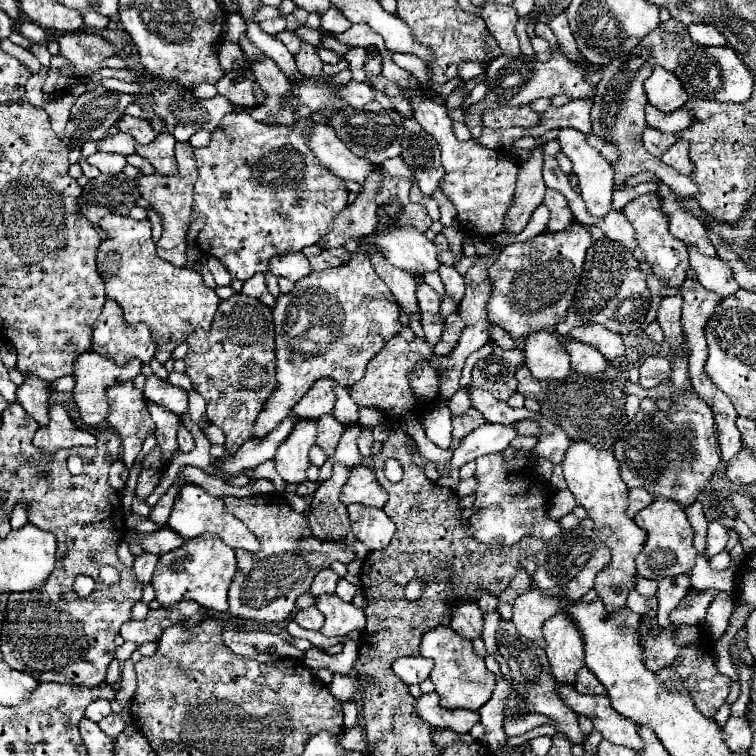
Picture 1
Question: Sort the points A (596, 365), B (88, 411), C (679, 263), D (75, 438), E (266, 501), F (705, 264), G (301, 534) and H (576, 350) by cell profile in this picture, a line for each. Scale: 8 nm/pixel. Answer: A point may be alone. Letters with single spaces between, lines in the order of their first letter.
A H
B
C
D
E G
F

